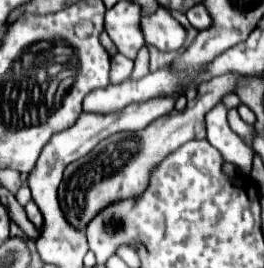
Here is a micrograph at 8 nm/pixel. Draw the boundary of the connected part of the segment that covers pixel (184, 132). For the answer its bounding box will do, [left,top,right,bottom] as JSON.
[59,75,241,229]

